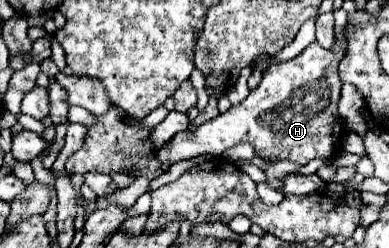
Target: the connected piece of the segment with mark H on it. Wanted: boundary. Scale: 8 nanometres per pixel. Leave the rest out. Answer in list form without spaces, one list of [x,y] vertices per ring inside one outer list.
[[[337,41],[335,43],[335,51],[327,51],[323,47],[319,47],[319,43],[311,43],[299,57],[287,61],[287,63],[279,63],[275,67],[271,67],[265,75],[261,85],[249,93],[249,97],[231,107],[227,113],[221,113],[217,119],[211,119],[207,123],[203,123],[195,133],[179,133],[175,135],[169,145],[163,145],[157,153],[159,161],[169,161],[169,163],[177,163],[183,159],[191,159],[203,153],[209,155],[223,155],[225,149],[235,147],[241,141],[247,141],[255,147],[257,155],[263,159],[289,159],[297,165],[307,165],[311,159],[329,159],[337,153],[337,141],[343,139],[341,131],[337,127],[343,127],[343,121],[337,113],[337,101],[339,101],[339,91],[341,91],[341,81],[337,75],[337,65],[343,59],[343,47]]]

